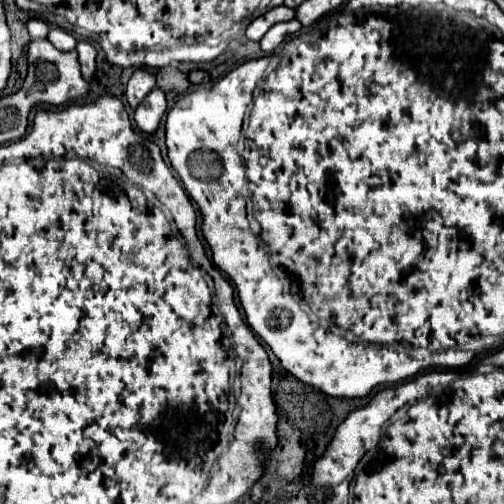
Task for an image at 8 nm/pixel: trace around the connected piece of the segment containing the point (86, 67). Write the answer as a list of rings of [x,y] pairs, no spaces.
[[[81,41],[77,45],[79,63],[81,63],[81,75],[85,81],[91,81],[95,75],[95,47],[87,41]]]

